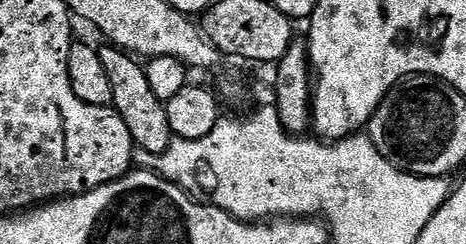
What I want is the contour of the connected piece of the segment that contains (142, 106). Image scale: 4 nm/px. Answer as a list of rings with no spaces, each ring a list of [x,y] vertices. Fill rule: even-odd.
[[[113,45],[103,46],[99,50],[100,61],[104,61],[104,70],[114,86],[115,111],[124,117],[124,125],[128,125],[128,133],[132,133],[132,141],[139,152],[147,151],[150,157],[156,157],[169,149],[172,142],[166,104],[152,93],[148,86],[145,66],[133,54],[127,53]]]

